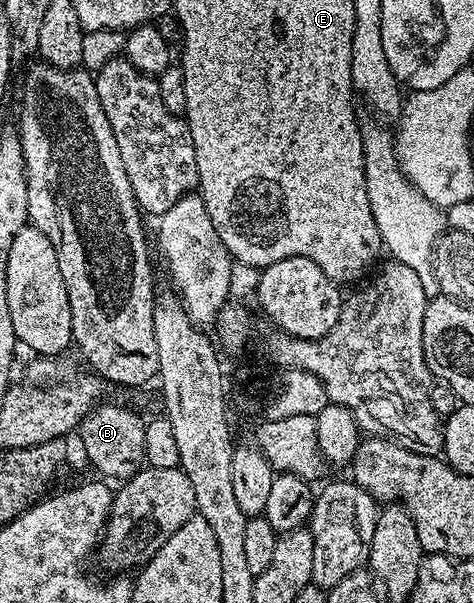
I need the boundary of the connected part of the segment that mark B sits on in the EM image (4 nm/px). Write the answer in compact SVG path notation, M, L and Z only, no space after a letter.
M99 403L88 414L76 430L76 437L82 440L82 449L95 469L95 474L109 479L114 483L121 483L133 477L143 468L146 456L144 455L144 431L146 421L138 413L130 409L121 409L118 405Z

